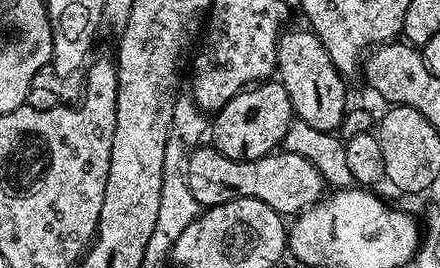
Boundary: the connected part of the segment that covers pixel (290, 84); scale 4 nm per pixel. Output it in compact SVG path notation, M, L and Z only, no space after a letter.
M282 30L281 36L277 38L276 78L283 85L283 89L287 89L293 114L298 120L319 131L336 132L347 112L346 80L335 69L331 57L327 57L327 49L323 49L323 41L319 41L319 37L312 30L289 30Z

